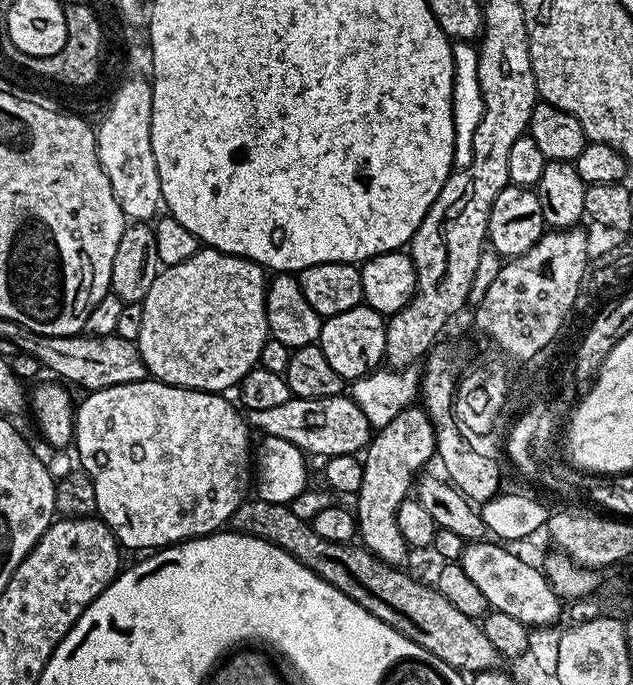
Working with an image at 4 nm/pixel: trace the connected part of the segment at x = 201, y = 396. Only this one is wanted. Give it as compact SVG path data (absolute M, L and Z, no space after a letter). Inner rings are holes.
M149 378L126 382L126 386L110 386L106 390L89 392L83 398L85 400L81 404L79 401L74 412L74 449L76 448L77 454L80 455L79 467L93 480L99 519L108 525L112 535L125 549L159 550L186 540L194 540L198 536L211 536L213 532L221 531L231 521L240 504L249 499L250 485L254 480L254 440L252 444L251 438L248 437L250 425L247 419L235 403L232 405L227 400L227 395L199 392L193 388L175 388L172 384L163 384L160 380Z

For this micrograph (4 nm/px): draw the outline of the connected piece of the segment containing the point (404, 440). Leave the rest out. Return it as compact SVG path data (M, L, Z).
M420 406L402 410L402 414L398 414L398 418L390 422L390 426L379 429L373 435L362 453L362 486L354 496L358 540L388 565L400 566L407 561L409 546L406 538L402 538L402 530L398 530L396 511L404 500L409 499L414 481L421 471L419 468L435 456L436 429L432 427L432 420L427 412Z

